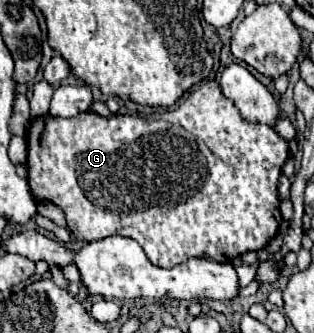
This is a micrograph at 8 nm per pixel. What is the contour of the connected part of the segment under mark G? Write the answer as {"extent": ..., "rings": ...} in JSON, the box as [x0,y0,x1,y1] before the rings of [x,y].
{"extent":[27,80,289,266],"rings":[[[215,80],[201,82],[189,96],[183,100],[183,104],[177,106],[173,112],[163,112],[163,114],[153,114],[149,118],[143,116],[131,116],[131,114],[113,114],[113,116],[99,116],[93,112],[83,112],[73,118],[51,118],[51,116],[41,116],[37,118],[29,132],[27,132],[27,142],[29,142],[29,156],[27,156],[27,166],[29,166],[29,186],[35,196],[35,200],[41,202],[53,202],[63,208],[65,218],[67,218],[67,228],[75,238],[81,238],[85,242],[101,240],[107,236],[127,236],[133,238],[141,244],[145,250],[147,258],[155,266],[177,266],[187,262],[189,258],[207,258],[213,262],[233,262],[237,256],[249,252],[249,250],[261,250],[267,246],[271,236],[275,238],[279,230],[279,194],[277,194],[277,182],[281,176],[281,166],[289,156],[289,146],[283,138],[275,134],[273,128],[269,126],[253,126],[245,122],[237,110],[233,110],[233,102],[221,94],[221,88]]]}

